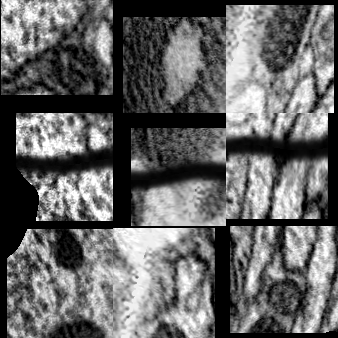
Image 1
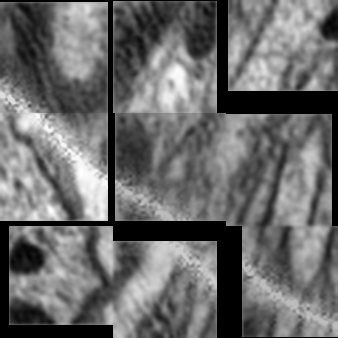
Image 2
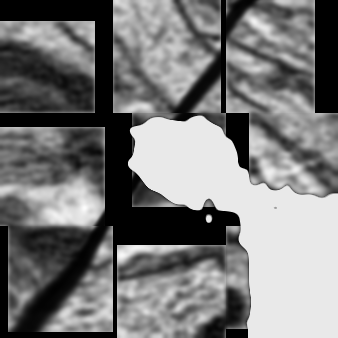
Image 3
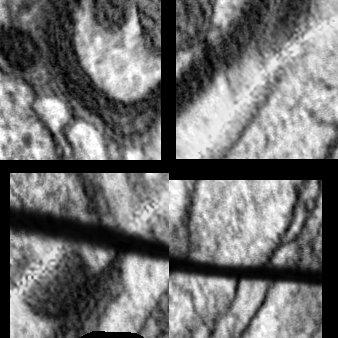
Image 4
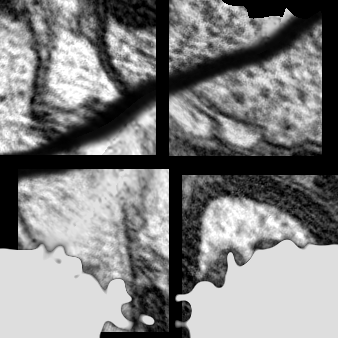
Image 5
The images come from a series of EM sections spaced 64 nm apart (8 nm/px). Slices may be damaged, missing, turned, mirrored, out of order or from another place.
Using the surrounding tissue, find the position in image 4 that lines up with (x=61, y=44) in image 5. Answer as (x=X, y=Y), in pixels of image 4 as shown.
(x=145, y=294)

